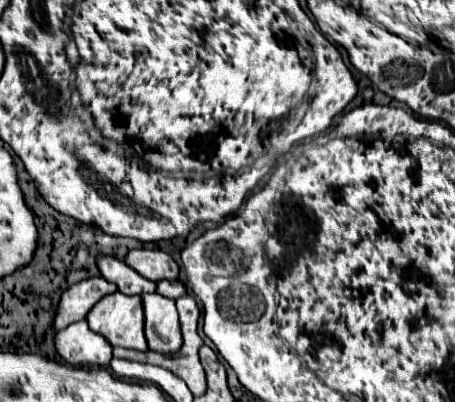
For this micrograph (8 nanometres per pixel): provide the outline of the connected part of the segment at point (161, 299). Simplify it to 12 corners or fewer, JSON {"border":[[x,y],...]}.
{"border":[[142,294],[148,348],[172,354],[182,346],[174,300]]}

